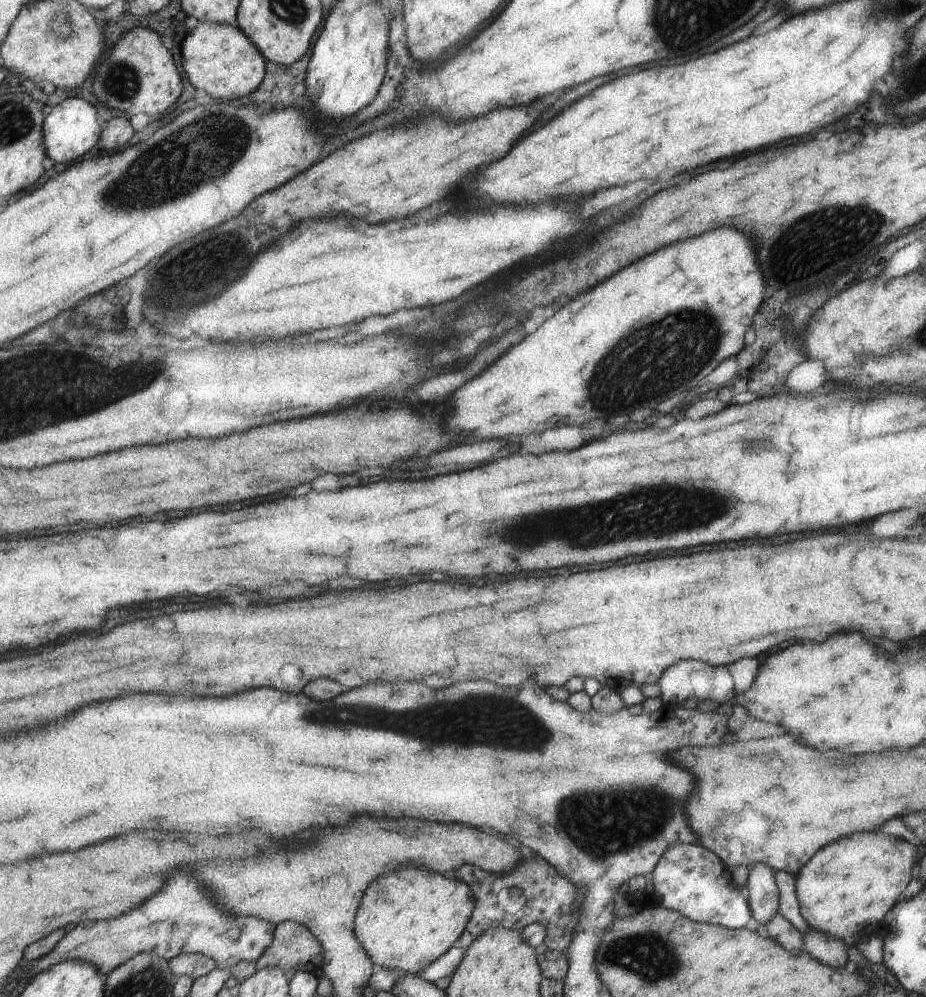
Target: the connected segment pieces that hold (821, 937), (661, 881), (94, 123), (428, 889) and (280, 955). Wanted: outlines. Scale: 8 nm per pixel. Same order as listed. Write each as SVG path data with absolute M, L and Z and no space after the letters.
M811 928L805 934L801 934L801 940L803 940L803 952L811 954L821 964L827 964L833 968L841 968L849 964L843 940L837 940L829 934L823 934Z
M673 844L667 848L651 872L651 884L657 906L679 912L697 924L741 930L749 920L749 900L739 894L739 888L731 878L731 870L717 854L701 844Z
M67 98L57 108L53 108L53 112L47 116L45 138L47 138L49 160L53 160L55 164L59 162L73 164L73 160L93 150L93 146L101 140L101 132L103 128L99 122L99 108L85 98Z
M397 868L395 872L381 876L379 880L375 880L375 884L367 888L367 894L363 896L363 904L357 916L357 936L367 948L369 956L375 960L375 964L417 976L443 954L451 952L453 944L467 930L467 924L471 922L475 910L475 892L467 880L461 880L455 874L445 876L441 872L425 868Z
M295 920L277 924L275 942L257 960L257 968L283 968L287 978L293 980L301 970L317 970L325 966L325 950L313 930Z

